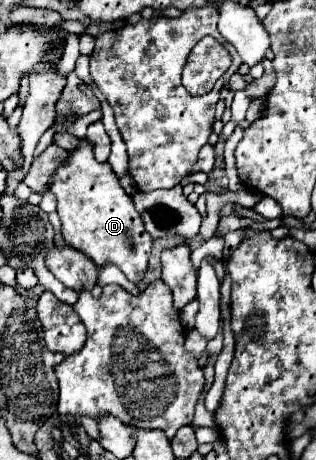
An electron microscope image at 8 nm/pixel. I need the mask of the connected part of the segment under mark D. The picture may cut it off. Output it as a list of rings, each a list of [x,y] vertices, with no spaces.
[[[82,140],[80,148],[70,154],[64,166],[58,168],[52,192],[58,198],[58,216],[62,220],[62,236],[66,244],[82,250],[98,266],[106,262],[116,264],[128,280],[138,284],[148,268],[152,236],[144,230],[144,222],[140,220],[132,198],[122,190],[110,164],[96,162],[88,140]]]

